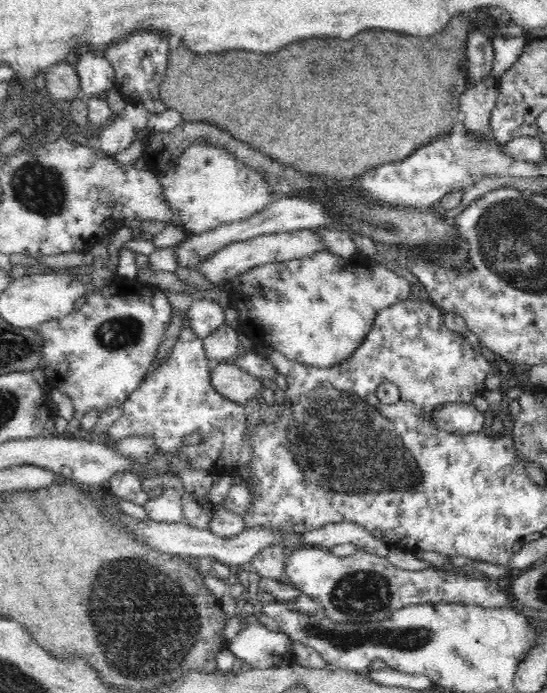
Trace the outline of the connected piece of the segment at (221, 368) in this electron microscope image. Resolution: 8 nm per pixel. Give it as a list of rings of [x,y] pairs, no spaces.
[[[231,361],[212,362],[210,382],[221,396],[242,407],[263,394],[261,379]]]

